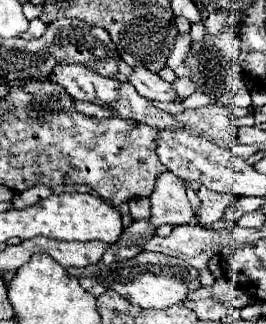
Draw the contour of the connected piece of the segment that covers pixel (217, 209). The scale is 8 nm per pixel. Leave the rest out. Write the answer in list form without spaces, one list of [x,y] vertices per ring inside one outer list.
[[[186,182],[186,186],[192,188],[196,192],[196,196],[202,200],[202,208],[196,210],[196,218],[198,218],[200,226],[208,226],[212,222],[218,222],[222,218],[222,214],[226,212],[228,204],[234,198],[234,196],[228,196],[228,194],[208,190],[198,182]]]

